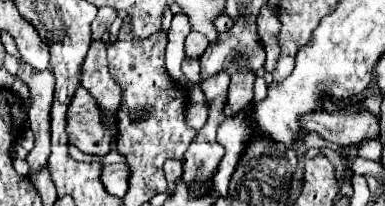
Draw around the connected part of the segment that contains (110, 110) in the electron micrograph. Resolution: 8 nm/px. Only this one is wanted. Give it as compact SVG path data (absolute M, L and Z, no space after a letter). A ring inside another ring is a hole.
M92 41L86 61L82 65L82 87L100 103L104 111L104 121L112 125L116 121L116 111L120 105L118 83L108 73L106 45L102 41Z

